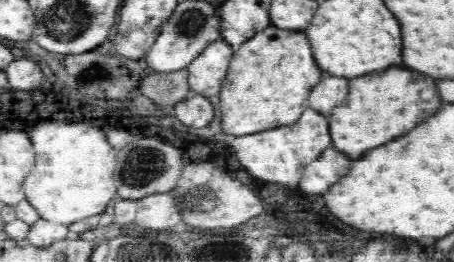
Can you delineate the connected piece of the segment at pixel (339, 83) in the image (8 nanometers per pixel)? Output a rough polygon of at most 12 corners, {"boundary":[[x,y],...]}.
{"boundary":[[323,77],[311,91],[309,105],[331,113],[345,101],[349,79]]}

